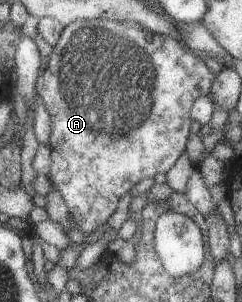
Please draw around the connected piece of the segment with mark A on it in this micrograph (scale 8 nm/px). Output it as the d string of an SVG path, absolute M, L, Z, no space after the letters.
M92 19L77 20L62 27L59 38L51 48L49 61L46 68L37 76L35 80L35 94L40 97L50 119L49 145L51 154L51 165L47 179L51 186L62 197L68 212L73 218L74 224L80 228L84 236L92 234L94 230L106 229L105 222L108 217L116 210L118 199L126 194L137 182L143 178L153 177L161 172L164 174L176 159L185 151L186 141L190 134L191 116L189 115L192 103L199 96L209 93L210 85L214 80L215 74L202 62L200 57L192 54L191 50L182 46L178 39L160 33L150 32L141 27L137 22L118 22L115 20Z

